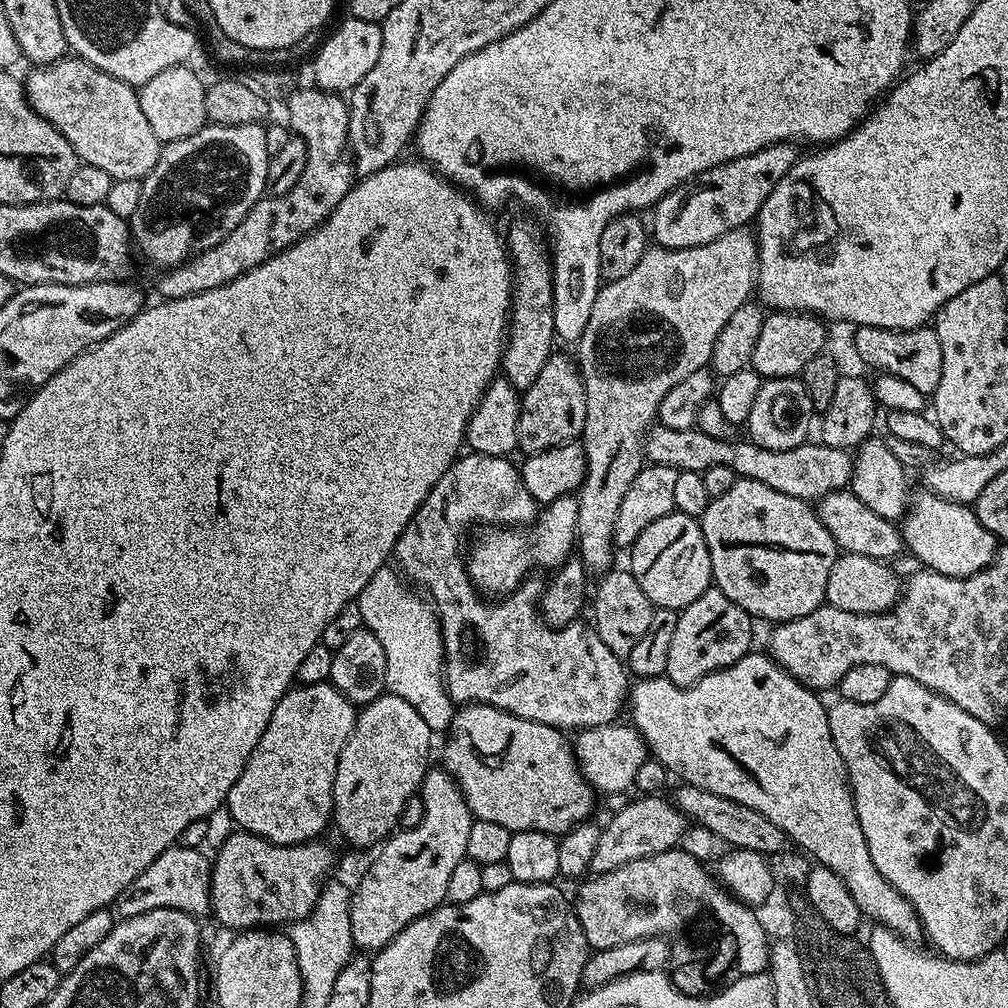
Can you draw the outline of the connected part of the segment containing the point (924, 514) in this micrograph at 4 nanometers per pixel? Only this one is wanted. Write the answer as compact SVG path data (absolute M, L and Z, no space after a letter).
M921 490L915 493L910 511L899 525L903 547L912 551L921 560L925 569L947 576L969 576L981 572L996 556L998 541L967 504L951 503L944 496Z

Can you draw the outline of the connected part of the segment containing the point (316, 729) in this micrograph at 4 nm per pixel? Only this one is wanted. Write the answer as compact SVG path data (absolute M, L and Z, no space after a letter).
M330 682L322 684L300 684L289 688L274 706L258 746L250 754L242 774L230 786L226 809L232 815L237 829L253 832L275 844L306 844L317 839L324 827L332 820L332 799L334 798L334 774L338 758L356 725L357 705L352 704Z

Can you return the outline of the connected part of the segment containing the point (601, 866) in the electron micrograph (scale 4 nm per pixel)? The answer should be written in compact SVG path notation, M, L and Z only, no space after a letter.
M644 794L640 800L632 800L625 808L620 808L600 830L598 846L594 846L592 863L593 873L599 874L618 870L618 866L629 864L654 854L673 851L679 845L686 827L686 817L671 799L663 800L660 794Z

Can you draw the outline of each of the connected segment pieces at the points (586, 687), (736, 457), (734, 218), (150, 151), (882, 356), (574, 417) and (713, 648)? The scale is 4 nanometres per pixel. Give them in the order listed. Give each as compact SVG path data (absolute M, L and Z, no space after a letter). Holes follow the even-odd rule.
M474 451L456 459L450 470L446 470L446 474L434 482L430 494L426 494L414 518L410 518L406 530L402 530L396 540L394 560L397 560L395 563L405 581L423 589L432 607L436 609L440 632L444 636L444 686L448 689L448 697L453 705L489 704L518 718L542 722L561 730L600 728L604 724L613 723L619 717L616 715L625 711L630 695L630 673L625 661L616 656L614 650L607 648L602 638L598 638L595 627L588 625L587 628L581 622L573 622L562 628L546 626L538 611L541 593L546 588L544 580L528 578L513 592L497 599L497 604L484 604L485 597L468 576L465 553L460 553L460 535L471 524L528 526L536 520L536 500L526 490L519 467L515 463L512 465L512 462L502 456L487 456ZM467 628L476 631L476 640L480 643L480 657L473 664L464 657L463 652L463 636Z
M659 422L649 427L644 438L644 454L651 463L670 466L677 472L698 472L703 474L711 468L732 468L737 477L754 482L762 482L770 486L770 490L779 490L782 494L790 494L799 500L819 502L824 496L834 491L842 491L851 485L854 475L854 456L851 451L842 448L831 448L822 442L805 442L790 450L766 450L762 446L742 440L735 444L735 439L710 438L710 434L702 434L696 428L690 430L670 430Z
M792 142L771 144L754 154L714 166L695 177L687 187L681 186L666 194L651 209L651 239L661 248L693 248L714 242L735 228L751 225L751 220L753 223L759 217L766 198L774 194L774 186L778 186L796 164L796 148Z
M65 58L31 71L26 79L28 103L67 138L83 163L106 170L113 180L143 181L158 162L162 142L150 130L133 85L79 58Z
M859 326L855 329L856 337L852 344L856 347L856 356L868 368L873 368L873 373L902 378L902 382L910 382L925 394L935 393L938 382L942 382L942 342L938 342L935 327L911 328L910 330L890 330L878 326Z
M554 354L542 366L534 386L522 393L518 418L517 449L524 454L545 452L560 444L575 441L583 433L586 422L586 398L584 381L577 367L560 354Z
M708 587L702 595L694 598L694 602L690 602L690 606L679 609L674 634L670 638L670 654L666 654L664 675L670 682L674 682L674 686L689 688L702 678L730 667L743 656L749 655L752 624L753 617L742 610L742 606L730 602L722 590Z

